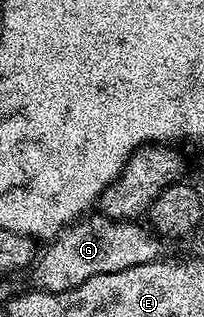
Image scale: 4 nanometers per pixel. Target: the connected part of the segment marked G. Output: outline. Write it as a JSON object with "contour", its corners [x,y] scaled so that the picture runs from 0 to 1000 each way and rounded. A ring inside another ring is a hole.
{"contour":[[[426,672],[417,681],[348,700],[230,773],[250,776],[211,801],[201,792],[181,804],[157,839],[157,855],[167,852],[162,899],[181,912],[230,915],[260,927],[314,921],[373,909],[373,896],[412,896],[412,883],[431,883],[451,871],[510,871],[529,858],[608,858],[608,845],[647,845],[667,833],[765,826],[799,811],[789,776],[799,767],[784,760],[779,741],[760,738],[750,726],[657,694],[564,694],[525,688],[515,672],[461,672]]]}

